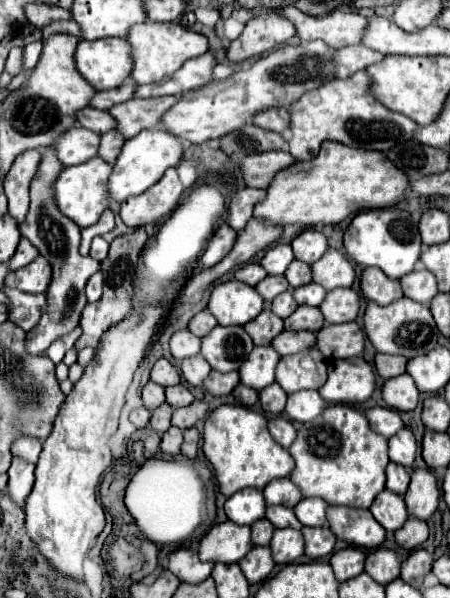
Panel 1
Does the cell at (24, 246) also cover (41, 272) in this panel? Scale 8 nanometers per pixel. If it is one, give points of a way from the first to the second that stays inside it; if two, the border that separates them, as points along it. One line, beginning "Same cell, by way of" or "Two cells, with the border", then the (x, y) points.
Two cells, with the border (10, 271), (17, 271), (23, 269), (25, 266), (28, 266), (31, 262), (34, 262), (35, 258), (37, 258), (37, 256), (40, 255)

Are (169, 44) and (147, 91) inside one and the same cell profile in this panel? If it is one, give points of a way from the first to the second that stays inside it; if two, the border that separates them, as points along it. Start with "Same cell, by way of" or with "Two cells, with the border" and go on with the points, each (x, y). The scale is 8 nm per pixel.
Two cells, with the border (138, 85), (154, 84), (163, 81), (166, 77), (175, 74), (187, 60), (202, 56), (209, 51)

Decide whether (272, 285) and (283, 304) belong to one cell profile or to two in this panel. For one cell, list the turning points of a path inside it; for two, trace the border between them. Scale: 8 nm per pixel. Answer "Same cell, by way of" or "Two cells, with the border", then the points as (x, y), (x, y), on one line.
Two cells, with the border (268, 305), (279, 294), (286, 292), (290, 287)

